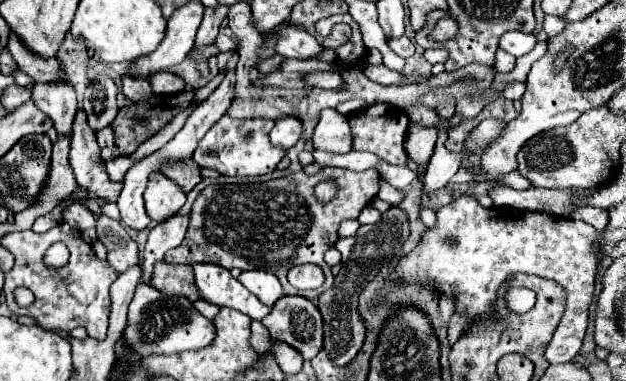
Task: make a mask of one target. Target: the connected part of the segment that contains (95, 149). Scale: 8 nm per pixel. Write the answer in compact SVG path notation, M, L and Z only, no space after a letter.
M83 110L77 112L73 122L69 160L79 186L87 188L95 198L101 198L105 202L117 200L117 194L121 194L123 182L113 182L109 178L95 132L89 128L87 116Z

